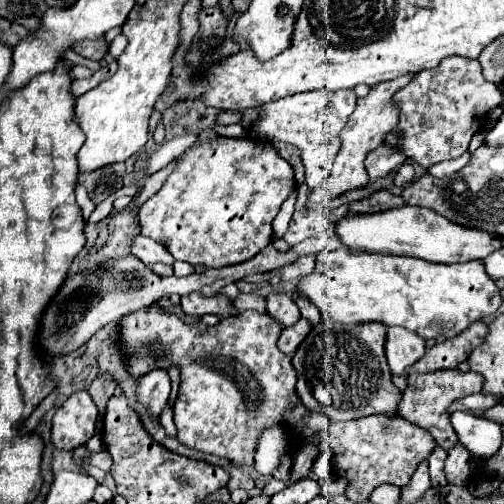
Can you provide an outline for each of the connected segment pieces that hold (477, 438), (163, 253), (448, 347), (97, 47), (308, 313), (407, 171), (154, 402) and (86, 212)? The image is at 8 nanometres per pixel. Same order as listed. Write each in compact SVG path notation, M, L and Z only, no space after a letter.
M454 411L452 425L458 433L460 443L476 459L490 459L498 451L498 447L502 445L502 429L494 421L476 419L468 413Z
M138 235L134 237L134 243L130 245L130 251L146 265L154 265L154 263L174 263L174 257L166 251L166 247L162 247L160 243L156 243L150 237Z
M482 321L472 323L466 331L462 331L454 339L446 339L444 343L432 345L426 351L426 355L418 363L414 363L414 367L410 369L418 373L430 373L438 369L456 369L462 361L470 357L470 351L484 341L486 331L488 331L486 323Z
M96 39L96 41L86 41L86 43L78 43L78 47L74 47L74 51L82 57L94 59L94 61L102 61L104 55L108 53L108 43L106 39Z
M298 297L296 303L299 307L301 316L309 320L312 326L315 327L321 320L318 308L303 297Z
M405 162L394 177L394 184L396 186L404 186L413 180L414 175L415 170L412 163Z
M154 369L144 375L136 387L136 399L148 409L152 419L158 419L170 393L170 377L166 371Z
M80 179L76 181L76 201L78 201L80 209L82 209L84 219L88 219L88 217L90 217L90 213L94 211L94 203L92 203L87 189L82 185L82 181L80 181Z

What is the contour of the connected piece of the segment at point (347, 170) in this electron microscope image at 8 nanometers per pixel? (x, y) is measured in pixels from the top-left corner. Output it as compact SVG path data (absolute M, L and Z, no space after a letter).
M404 75L404 77L398 77L394 81L378 83L378 85L370 87L370 93L366 97L360 97L358 99L356 109L350 115L350 119L348 119L348 123L346 123L346 127L342 131L342 143L340 143L340 151L338 151L336 161L334 161L334 167L332 167L330 181L326 181L326 185L322 185L316 191L334 191L332 199L336 199L338 195L342 195L346 191L366 187L368 175L366 175L366 169L364 169L364 159L366 159L366 155L370 151L374 151L374 147L378 147L378 143L382 143L384 135L398 125L398 109L394 107L392 97L410 79L412 79L412 75Z

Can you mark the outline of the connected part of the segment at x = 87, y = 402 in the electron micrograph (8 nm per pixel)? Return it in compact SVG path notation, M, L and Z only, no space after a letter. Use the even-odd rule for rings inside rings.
M88 391L74 393L52 419L52 445L54 449L74 451L88 443L96 429L98 409Z

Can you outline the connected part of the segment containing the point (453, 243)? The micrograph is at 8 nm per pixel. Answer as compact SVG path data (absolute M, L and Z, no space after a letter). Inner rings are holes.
M410 205L400 209L390 209L384 213L372 213L372 215L348 215L346 219L336 223L336 233L340 241L350 249L410 255L430 263L466 263L474 259L482 261L490 253L502 247L500 237L496 235L480 229L460 227L456 223L450 223L440 213L434 213L424 207L410 207Z

